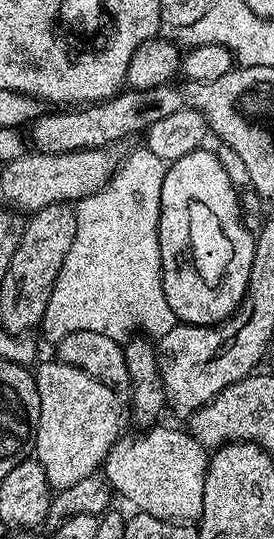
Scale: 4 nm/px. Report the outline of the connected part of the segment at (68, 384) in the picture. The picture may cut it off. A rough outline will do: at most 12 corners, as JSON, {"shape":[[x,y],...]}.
{"shape":[[51,362],[34,371],[34,457],[59,489],[103,468],[121,396]]}

